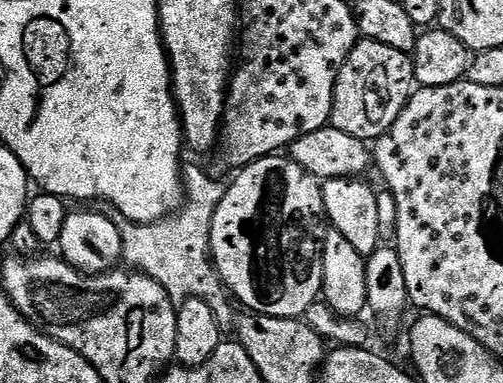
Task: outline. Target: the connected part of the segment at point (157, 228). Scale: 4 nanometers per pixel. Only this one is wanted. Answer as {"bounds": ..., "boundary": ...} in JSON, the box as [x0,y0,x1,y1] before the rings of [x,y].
{"bounds":[114,166,237,329],"boundary":[[[184,166],[181,174],[186,202],[174,215],[159,219],[156,223],[131,223],[124,215],[114,216],[123,242],[122,262],[138,274],[148,275],[153,281],[157,281],[157,285],[161,285],[161,289],[165,289],[165,293],[173,301],[205,301],[205,305],[213,309],[213,317],[217,317],[217,325],[221,329],[234,328],[237,311],[231,308],[229,292],[211,258],[213,213],[217,213],[217,205],[221,205],[223,200],[224,184],[210,179],[205,172],[198,171],[195,167]]]}

